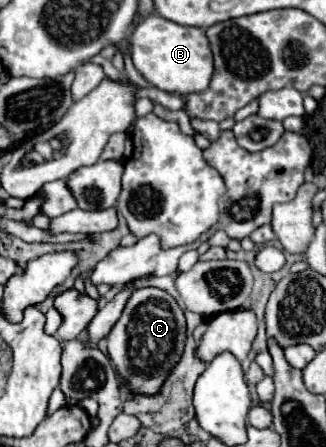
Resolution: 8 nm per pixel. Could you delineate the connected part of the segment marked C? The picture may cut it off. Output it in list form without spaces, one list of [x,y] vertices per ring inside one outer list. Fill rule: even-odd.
[[[160,288],[134,290],[120,320],[108,334],[108,356],[120,380],[120,388],[132,396],[158,394],[170,370],[178,364],[184,344],[186,320],[176,300]]]

